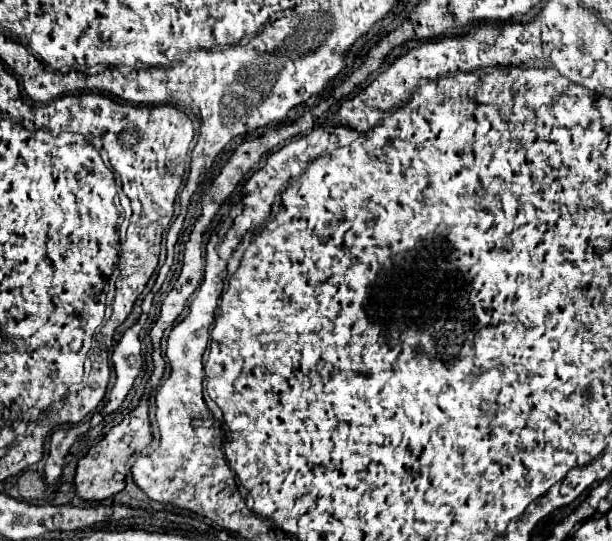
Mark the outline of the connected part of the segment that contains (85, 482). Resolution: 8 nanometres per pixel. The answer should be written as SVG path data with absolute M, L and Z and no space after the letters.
M143 394L139 406L133 410L133 416L135 416L135 418L141 418L145 424L143 424L139 430L133 430L133 428L129 426L129 418L125 418L121 424L117 424L115 428L111 428L111 430L103 436L103 440L101 440L97 446L93 446L93 448L79 460L77 470L75 470L75 482L73 482L77 496L81 496L83 500L93 502L93 500L105 500L105 498L109 498L109 496L113 496L113 494L117 494L117 492L121 492L121 490L125 488L125 486L111 486L109 482L111 482L111 478L113 478L115 472L125 474L129 456L131 456L131 454L139 454L139 452L149 444L149 440L153 438L153 436L151 436L151 428L149 428L149 420L147 420L147 408L149 408L147 394Z

